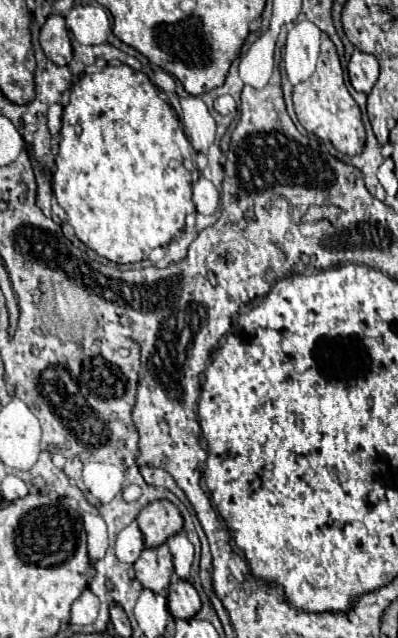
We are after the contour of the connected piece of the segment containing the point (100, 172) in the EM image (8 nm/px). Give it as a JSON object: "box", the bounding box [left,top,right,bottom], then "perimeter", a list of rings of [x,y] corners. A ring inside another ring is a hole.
{"box":[53,64,198,264],"perimeter":[[[117,64],[117,66],[107,66],[107,68],[103,68],[103,70],[101,70],[101,72],[87,72],[87,74],[83,74],[83,76],[81,76],[81,78],[79,78],[79,82],[77,82],[77,84],[75,84],[75,86],[73,86],[73,90],[71,90],[71,100],[69,100],[69,106],[67,106],[67,108],[65,108],[65,112],[63,112],[63,128],[61,128],[61,136],[63,136],[63,140],[61,140],[61,144],[59,144],[59,152],[57,152],[57,158],[55,158],[55,174],[53,174],[53,194],[55,194],[55,198],[57,198],[57,202],[59,202],[59,206],[61,206],[61,208],[63,208],[63,210],[65,210],[65,214],[67,214],[67,222],[69,222],[69,224],[71,224],[71,226],[73,226],[73,230],[75,230],[75,236],[77,236],[77,238],[79,238],[79,240],[81,240],[81,242],[83,242],[83,244],[85,244],[85,246],[89,246],[89,248],[91,248],[91,250],[95,250],[95,252],[97,252],[97,254],[99,254],[99,256],[103,256],[103,258],[107,258],[107,260],[111,260],[111,262],[115,262],[115,264],[135,264],[135,262],[141,262],[141,260],[145,260],[145,258],[147,258],[147,256],[149,256],[149,252],[151,252],[151,250],[153,250],[153,248],[159,248],[159,246],[167,246],[167,244],[169,244],[169,242],[171,242],[171,240],[173,240],[173,238],[175,238],[175,234],[177,234],[177,232],[181,232],[181,230],[183,230],[183,228],[185,228],[185,216],[187,216],[187,214],[191,214],[191,212],[195,212],[195,204],[193,204],[193,200],[192,200],[192,188],[191,188],[191,172],[187,172],[187,170],[188,170],[188,171],[194,171],[194,170],[195,170],[195,169],[198,169],[198,166],[197,166],[197,164],[196,164],[196,156],[197,156],[197,153],[196,153],[196,152],[195,152],[195,150],[193,150],[193,146],[191,146],[191,144],[189,144],[189,140],[187,140],[187,136],[185,136],[185,132],[183,132],[183,126],[181,126],[181,122],[179,122],[179,118],[177,118],[177,114],[175,114],[175,112],[173,112],[173,108],[171,108],[171,106],[169,106],[169,104],[167,104],[167,102],[165,102],[165,98],[163,98],[163,96],[161,96],[161,92],[159,92],[159,90],[157,90],[157,88],[155,88],[155,86],[153,86],[153,84],[151,84],[151,80],[149,80],[149,78],[147,78],[147,75],[145,75],[145,74],[143,74],[143,72],[137,72],[137,70],[133,70],[133,68],[131,68],[131,66],[127,66],[127,64]],[[76,125],[79,125],[79,126],[80,126],[80,127],[81,127],[81,133],[80,133],[80,134],[77,134],[77,133],[76,133],[76,131],[75,131],[75,126],[76,126]],[[169,160],[182,160],[182,161],[181,161],[181,162],[182,162],[182,165],[183,165],[183,166],[184,166],[184,168],[185,168],[185,169],[187,169],[187,170],[181,170],[181,168],[169,168]]]}

